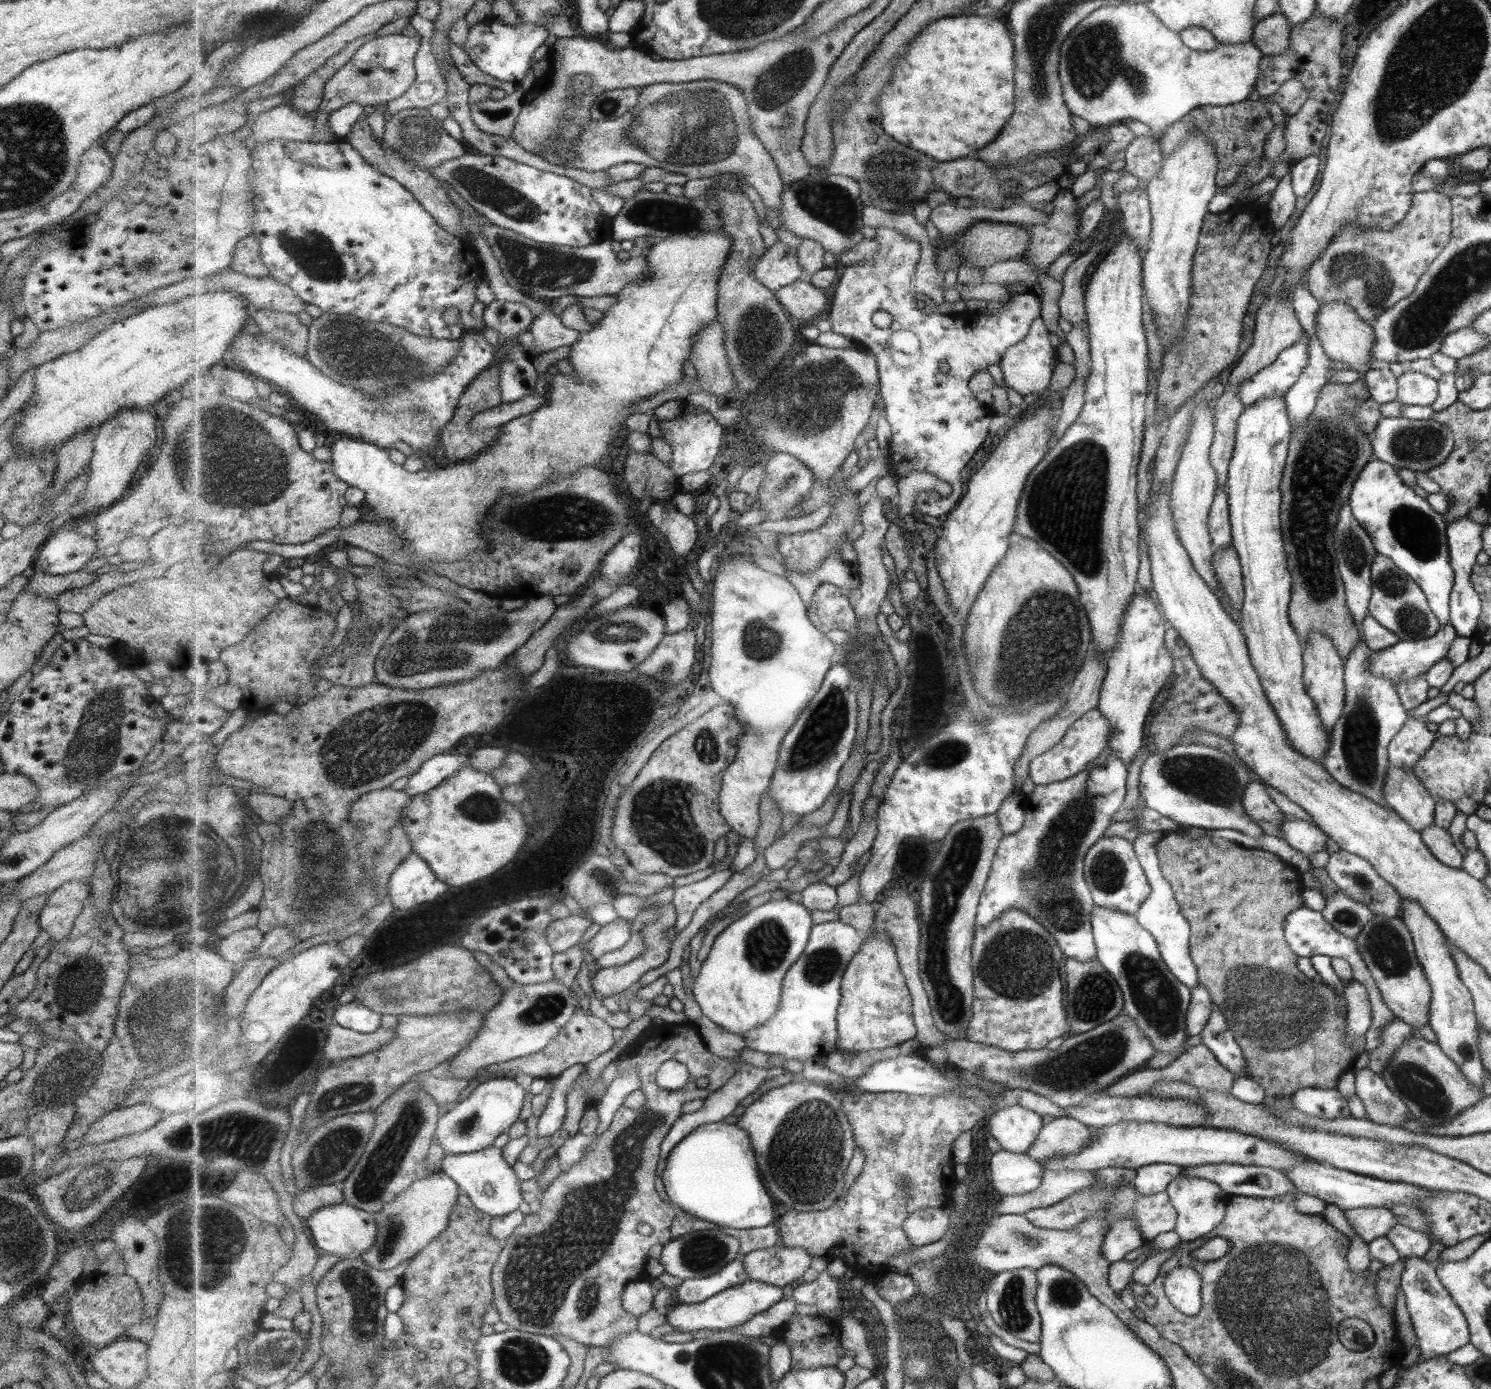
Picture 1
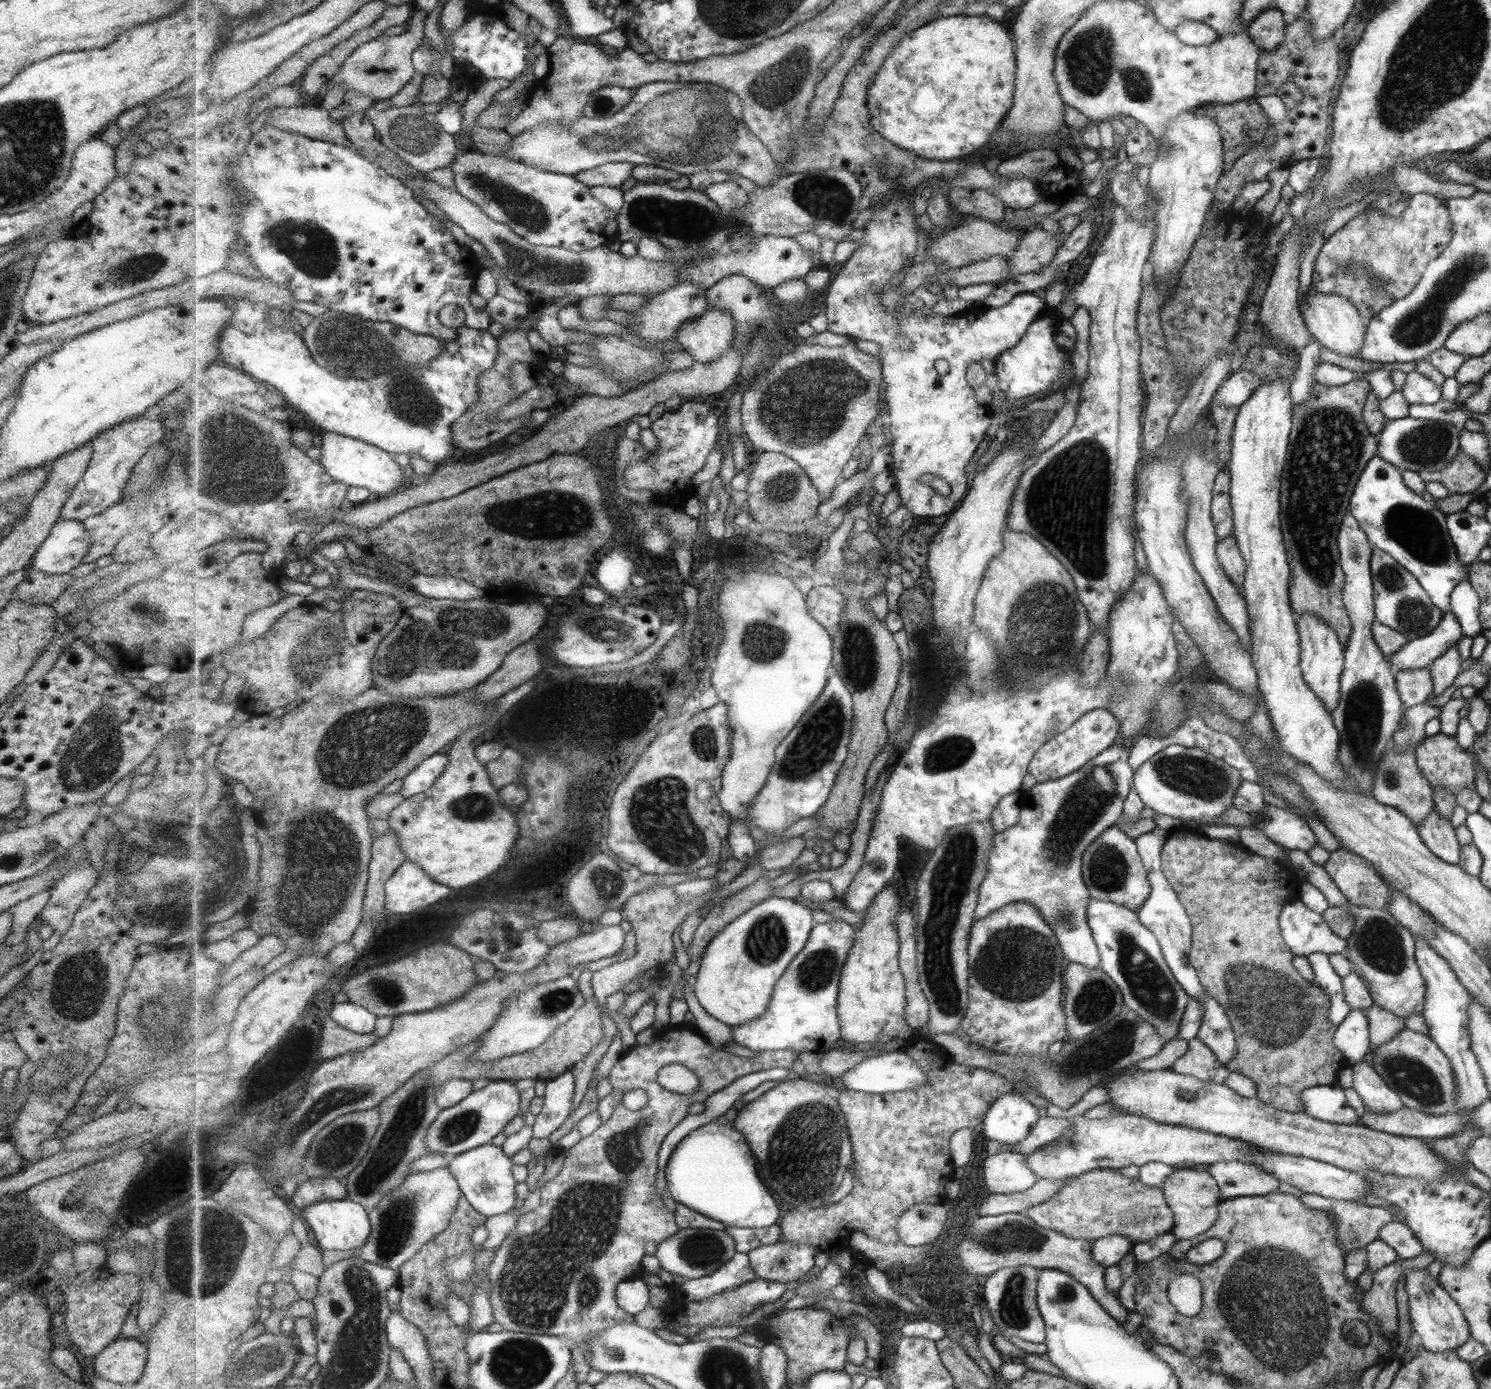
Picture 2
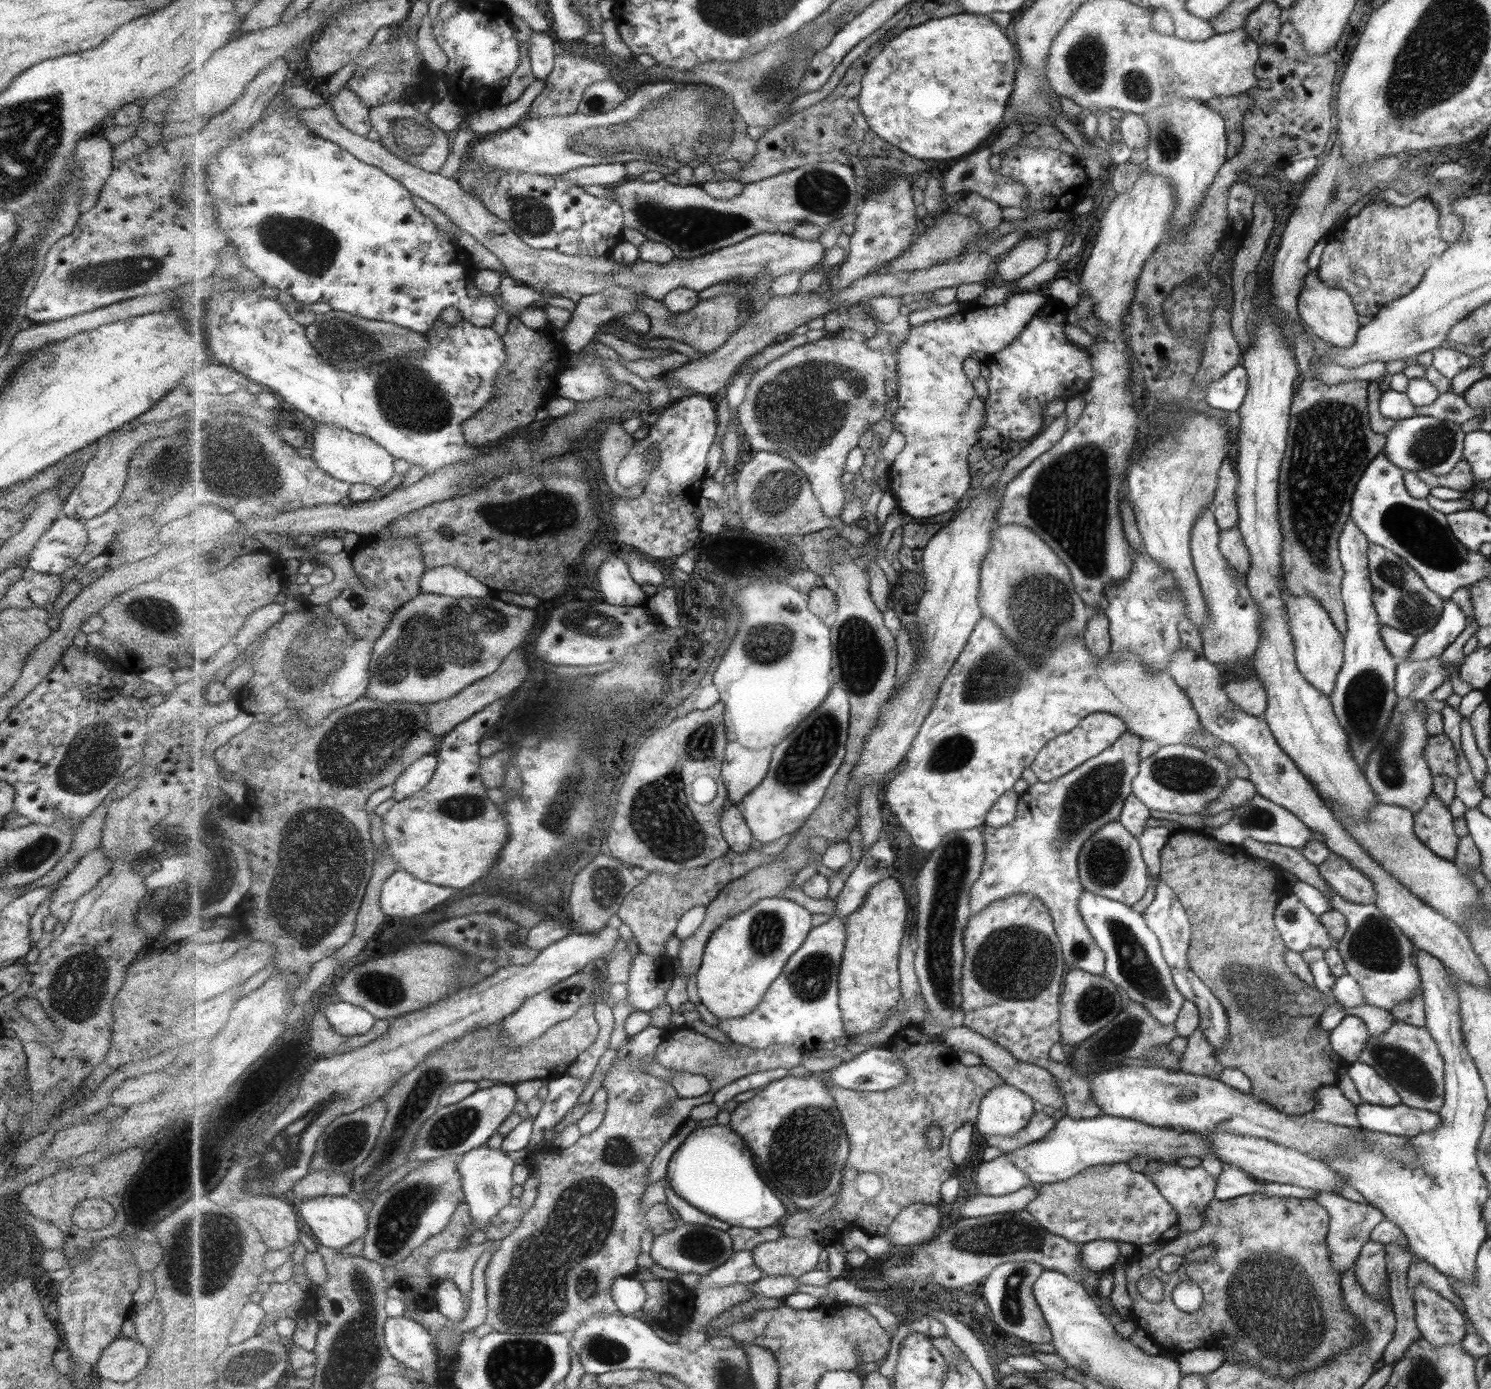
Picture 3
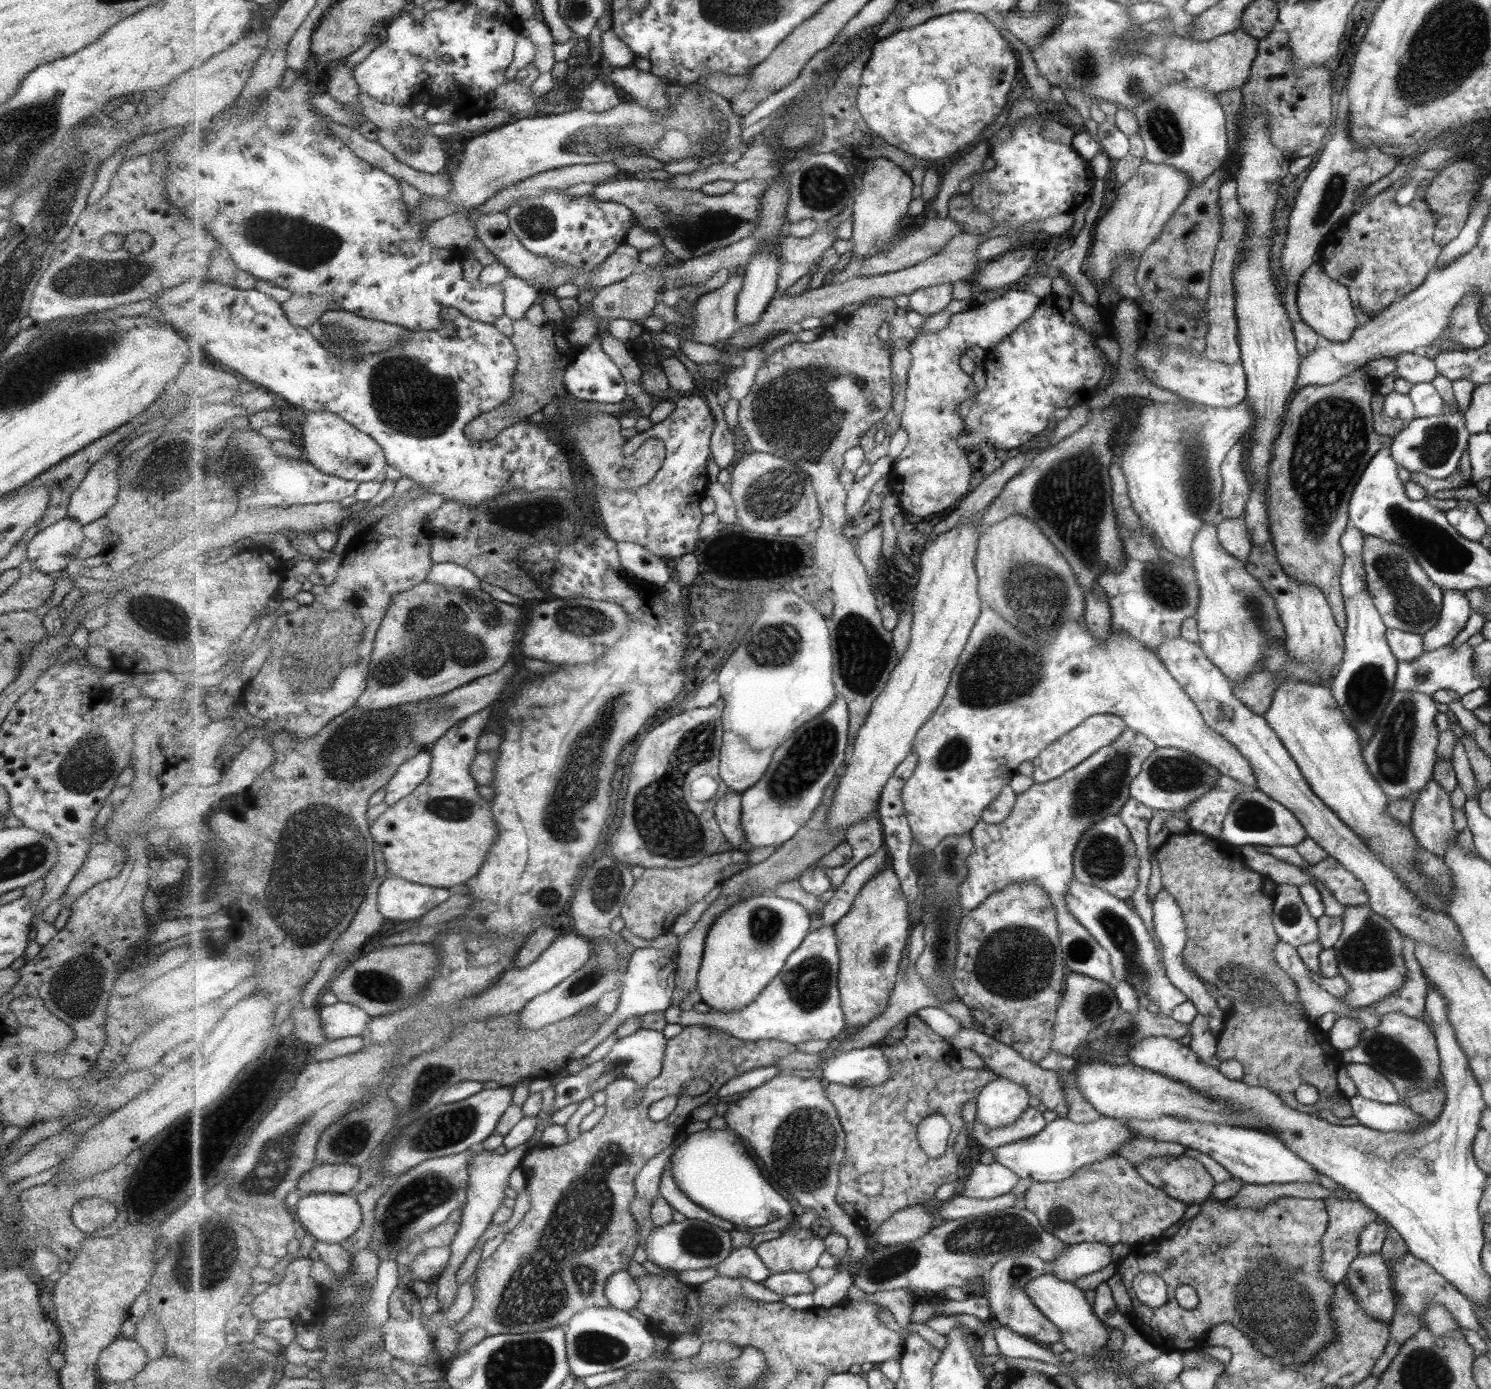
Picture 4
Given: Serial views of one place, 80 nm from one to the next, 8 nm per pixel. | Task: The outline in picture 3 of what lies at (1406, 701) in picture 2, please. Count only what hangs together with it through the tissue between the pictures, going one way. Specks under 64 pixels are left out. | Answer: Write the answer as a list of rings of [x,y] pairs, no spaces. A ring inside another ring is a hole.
[[[1432,656],[1427,660],[1403,659],[1396,667],[1394,674],[1394,691],[1398,698],[1410,698],[1421,703],[1430,698],[1431,692],[1439,683],[1448,678],[1452,685],[1452,692],[1457,696],[1465,696],[1472,688],[1461,682],[1458,677],[1460,664],[1440,662],[1440,656]]]

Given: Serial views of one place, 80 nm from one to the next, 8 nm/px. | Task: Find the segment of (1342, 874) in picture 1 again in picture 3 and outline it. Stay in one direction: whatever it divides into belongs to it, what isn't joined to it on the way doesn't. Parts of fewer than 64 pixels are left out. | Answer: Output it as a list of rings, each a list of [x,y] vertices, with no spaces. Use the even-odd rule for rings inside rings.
[[[1331,854],[1325,863],[1316,866],[1320,877],[1329,884],[1339,896],[1355,904],[1374,904],[1376,890],[1369,877],[1347,860]]]

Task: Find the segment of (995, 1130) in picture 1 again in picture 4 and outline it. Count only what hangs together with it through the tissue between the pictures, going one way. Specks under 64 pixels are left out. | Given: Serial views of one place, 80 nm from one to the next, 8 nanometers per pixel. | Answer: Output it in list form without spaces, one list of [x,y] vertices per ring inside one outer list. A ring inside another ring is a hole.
[[[998,1076],[977,1098],[978,1115],[989,1128],[1009,1126],[1018,1120],[1027,1108],[1027,1091],[1022,1085]]]

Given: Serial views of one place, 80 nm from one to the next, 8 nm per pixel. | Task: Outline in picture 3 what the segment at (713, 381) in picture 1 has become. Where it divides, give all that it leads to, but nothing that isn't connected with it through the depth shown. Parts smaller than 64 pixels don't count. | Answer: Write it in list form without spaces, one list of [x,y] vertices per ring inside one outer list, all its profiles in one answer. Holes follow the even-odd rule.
[[[727,293],[727,295],[715,297],[715,299],[703,301],[697,305],[697,309],[683,313],[683,315],[673,315],[673,313],[669,313],[665,304],[647,297],[641,300],[640,312],[649,317],[650,332],[655,338],[672,339],[685,343],[702,355],[710,355],[722,348],[743,324],[743,314],[739,311],[739,299],[735,293]]]

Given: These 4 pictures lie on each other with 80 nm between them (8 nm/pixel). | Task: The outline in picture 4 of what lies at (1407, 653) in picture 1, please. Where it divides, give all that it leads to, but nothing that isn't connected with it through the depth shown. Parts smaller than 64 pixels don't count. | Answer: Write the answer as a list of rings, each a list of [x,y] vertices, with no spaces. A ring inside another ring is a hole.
[[[1443,590],[1442,610],[1438,622],[1422,634],[1424,650],[1431,652],[1437,648],[1447,647],[1463,630],[1470,612],[1465,591]]]

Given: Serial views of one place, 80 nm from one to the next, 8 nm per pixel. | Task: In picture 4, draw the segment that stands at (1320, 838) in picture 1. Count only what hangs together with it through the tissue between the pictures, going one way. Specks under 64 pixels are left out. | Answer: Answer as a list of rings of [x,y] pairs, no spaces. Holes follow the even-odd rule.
[[[1247,788],[1243,793],[1235,796],[1222,821],[1222,835],[1219,840],[1233,847],[1249,846],[1283,846],[1297,847],[1306,838],[1306,831],[1301,822],[1294,817],[1289,809],[1285,809],[1279,802],[1271,800],[1265,793]]]

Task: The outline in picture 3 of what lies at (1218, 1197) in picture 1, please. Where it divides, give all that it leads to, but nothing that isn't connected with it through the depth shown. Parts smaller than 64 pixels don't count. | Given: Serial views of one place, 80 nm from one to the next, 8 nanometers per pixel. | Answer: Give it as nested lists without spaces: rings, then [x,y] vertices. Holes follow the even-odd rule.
[[[1175,1162],[1170,1164],[1160,1163],[1158,1170],[1150,1172],[1151,1182],[1158,1188],[1170,1203],[1170,1207],[1177,1212],[1178,1234],[1181,1232],[1195,1232],[1204,1224],[1204,1212],[1208,1204],[1214,1200],[1214,1190],[1217,1185],[1215,1177],[1209,1175],[1200,1165],[1186,1168],[1176,1165]]]

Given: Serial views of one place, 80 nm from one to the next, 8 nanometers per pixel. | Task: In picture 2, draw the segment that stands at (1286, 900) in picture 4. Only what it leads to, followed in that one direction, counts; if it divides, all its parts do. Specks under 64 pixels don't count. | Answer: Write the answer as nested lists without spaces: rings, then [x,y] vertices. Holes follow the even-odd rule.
[[[1301,901],[1287,903],[1279,913],[1277,924],[1284,943],[1294,956],[1313,952],[1343,955],[1347,941],[1331,932],[1317,912],[1308,910]]]

